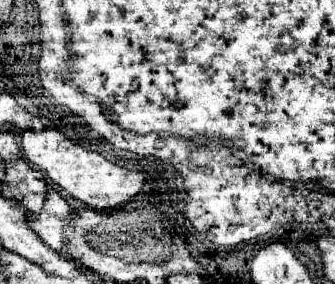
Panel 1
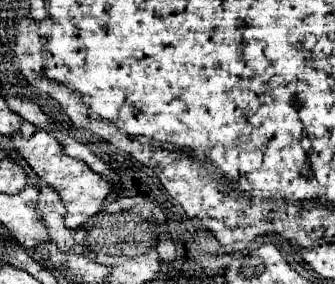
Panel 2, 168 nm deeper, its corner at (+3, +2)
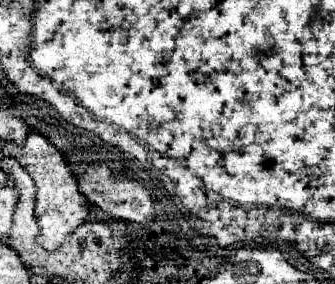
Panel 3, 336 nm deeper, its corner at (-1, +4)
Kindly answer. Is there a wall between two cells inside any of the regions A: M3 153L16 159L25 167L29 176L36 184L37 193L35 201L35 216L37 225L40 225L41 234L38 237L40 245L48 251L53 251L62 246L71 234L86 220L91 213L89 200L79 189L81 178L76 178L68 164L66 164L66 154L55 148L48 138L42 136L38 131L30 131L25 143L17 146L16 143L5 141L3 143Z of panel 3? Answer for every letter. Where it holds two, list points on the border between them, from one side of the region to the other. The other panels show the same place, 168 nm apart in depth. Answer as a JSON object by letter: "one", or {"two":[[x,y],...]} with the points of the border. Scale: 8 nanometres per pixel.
{"A":"one"}

